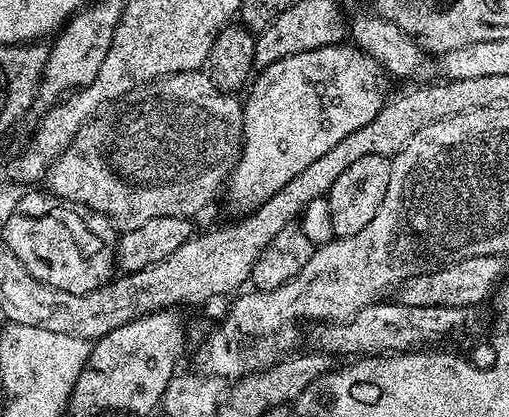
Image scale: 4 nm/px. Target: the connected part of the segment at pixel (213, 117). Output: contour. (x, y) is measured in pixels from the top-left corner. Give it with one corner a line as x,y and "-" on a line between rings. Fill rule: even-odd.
195,69
185,73
175,73
169,77
161,77
159,81
152,82
151,85
144,86
142,91
137,91
127,98
119,106
117,113
105,112
97,115
91,121
87,121
74,135
74,139
58,155
58,159
48,168
46,174
47,192
54,197
61,197
74,203
82,203
102,215
106,215
108,220
116,226
117,230
127,231
142,227
142,223
147,223
150,219
162,219
162,215
174,215
175,217
195,218
195,213
200,213
216,196
221,196
225,188
228,176
232,174
232,169
240,158
240,148
244,142
244,106
239,100
235,101
231,92
219,89
219,87
208,78
207,72

